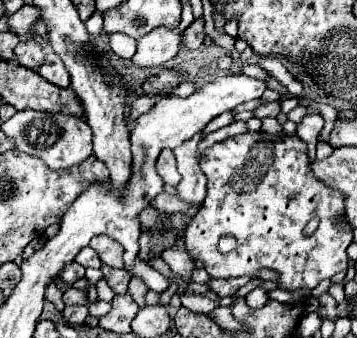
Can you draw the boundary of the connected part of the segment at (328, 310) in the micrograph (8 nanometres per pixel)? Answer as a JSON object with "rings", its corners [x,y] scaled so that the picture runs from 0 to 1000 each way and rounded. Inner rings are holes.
{"rings":[[[919,864],[902,870],[891,893],[908,905],[902,923],[896,923],[896,935],[919,935],[919,941],[941,941],[947,935],[947,923],[941,923],[941,888]]]}

